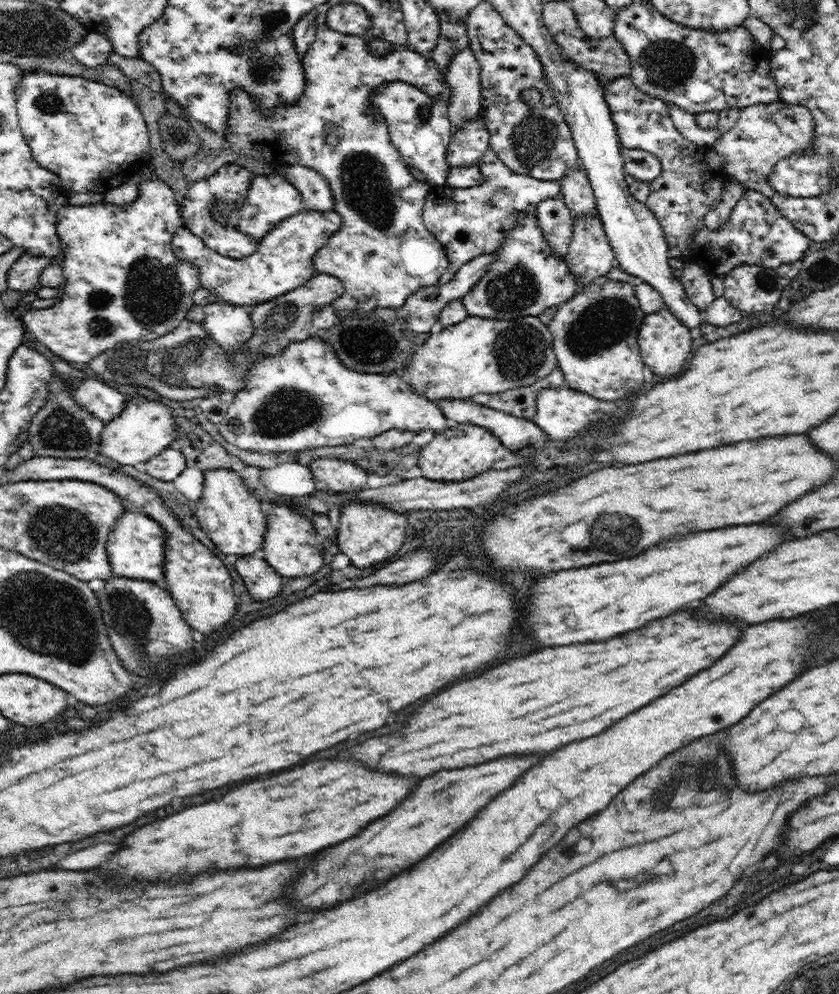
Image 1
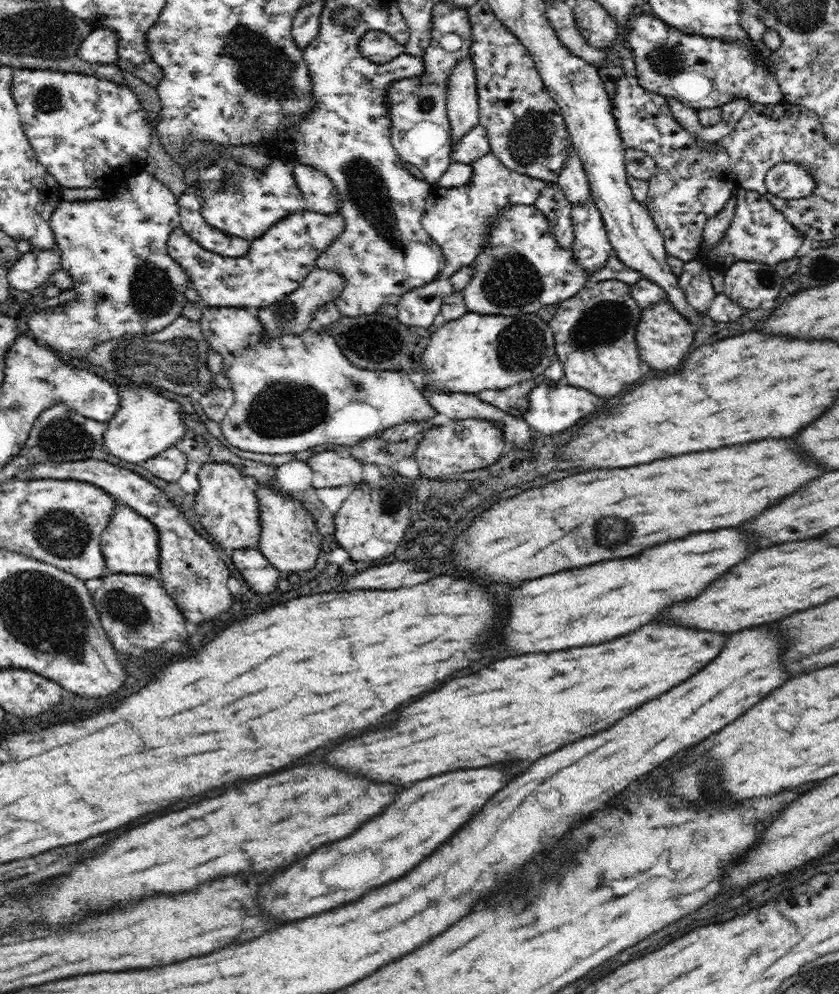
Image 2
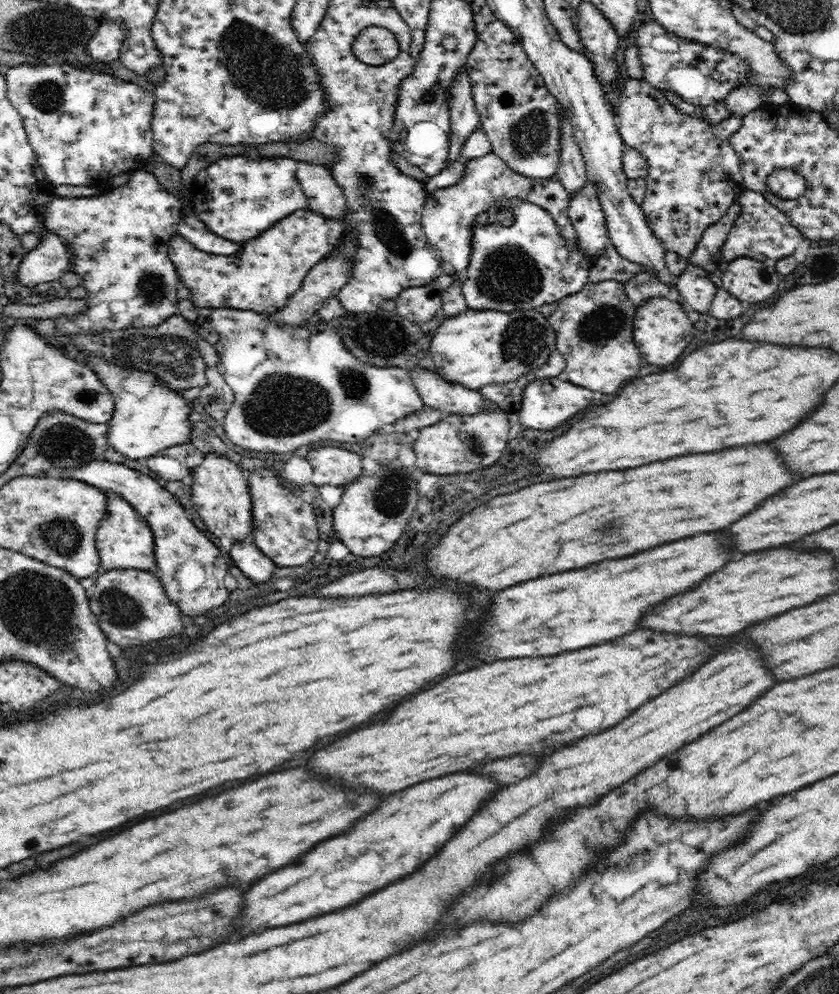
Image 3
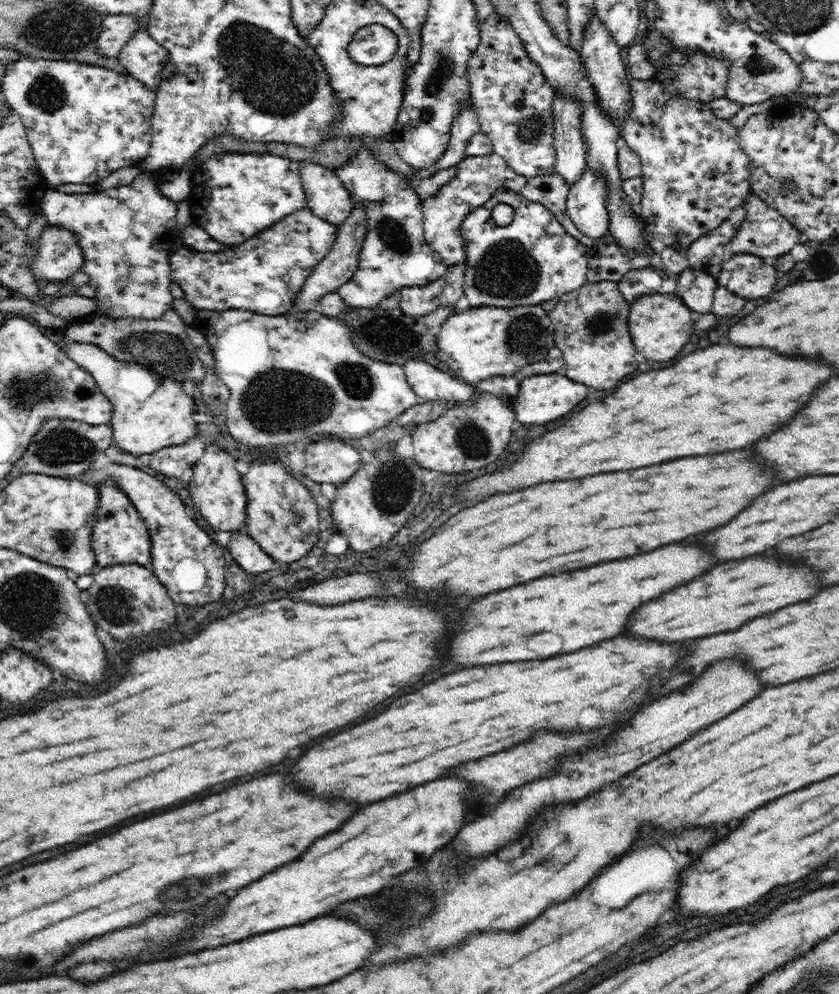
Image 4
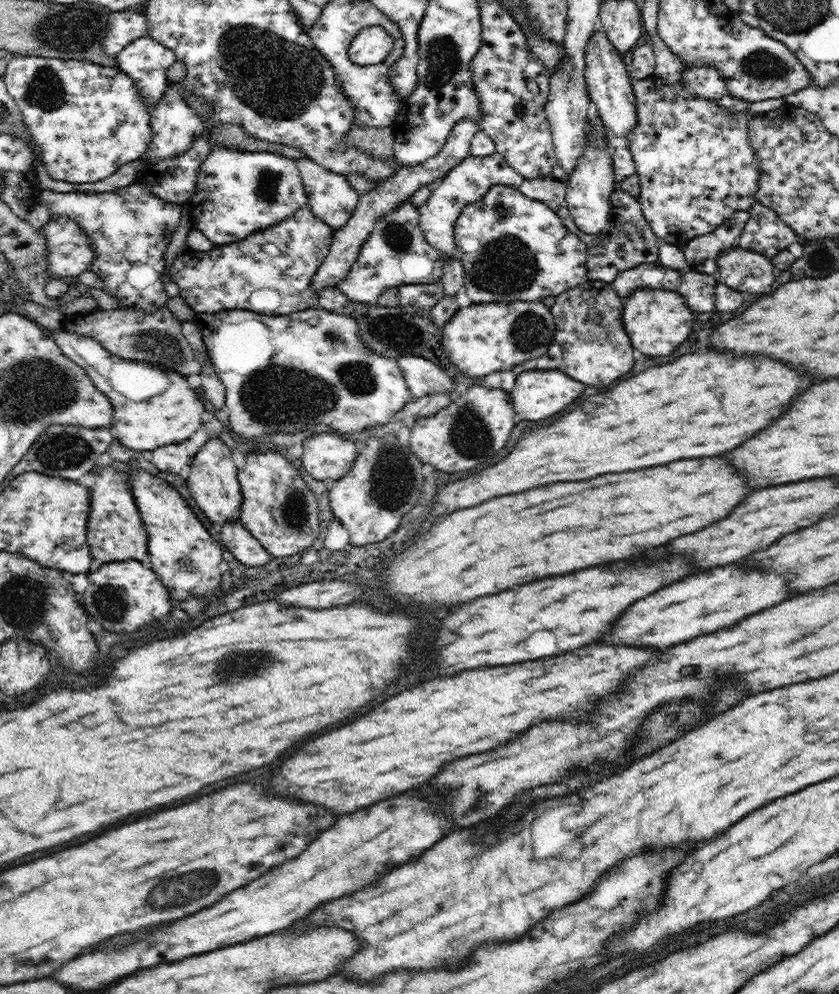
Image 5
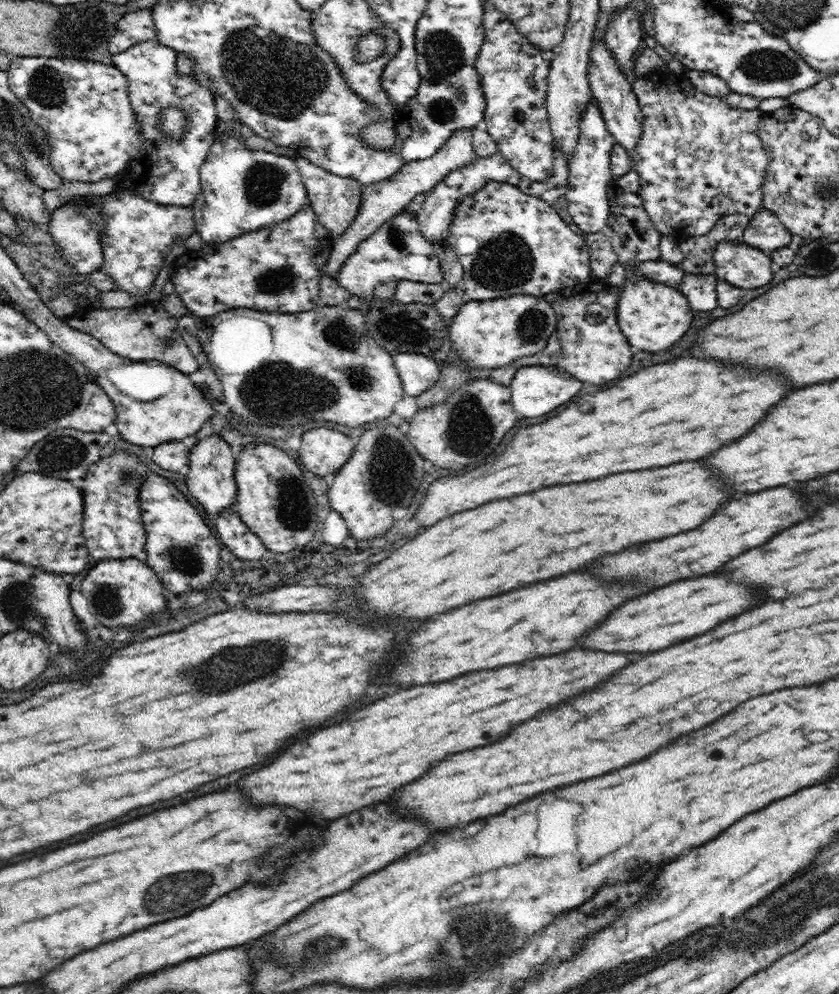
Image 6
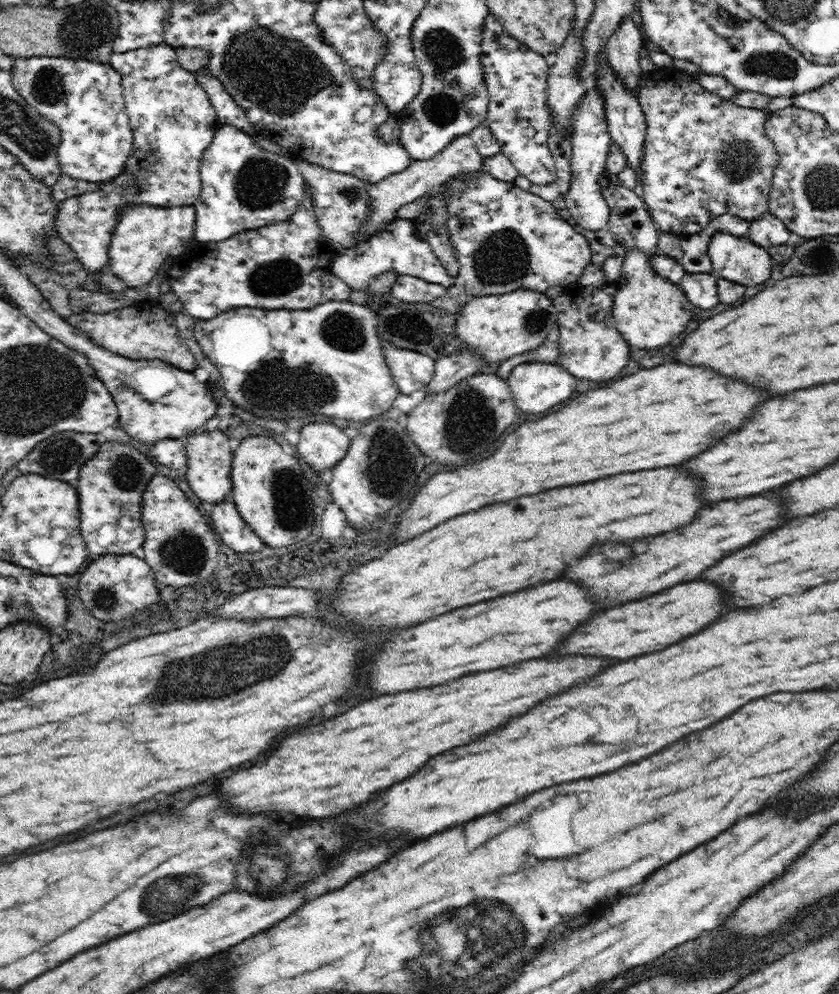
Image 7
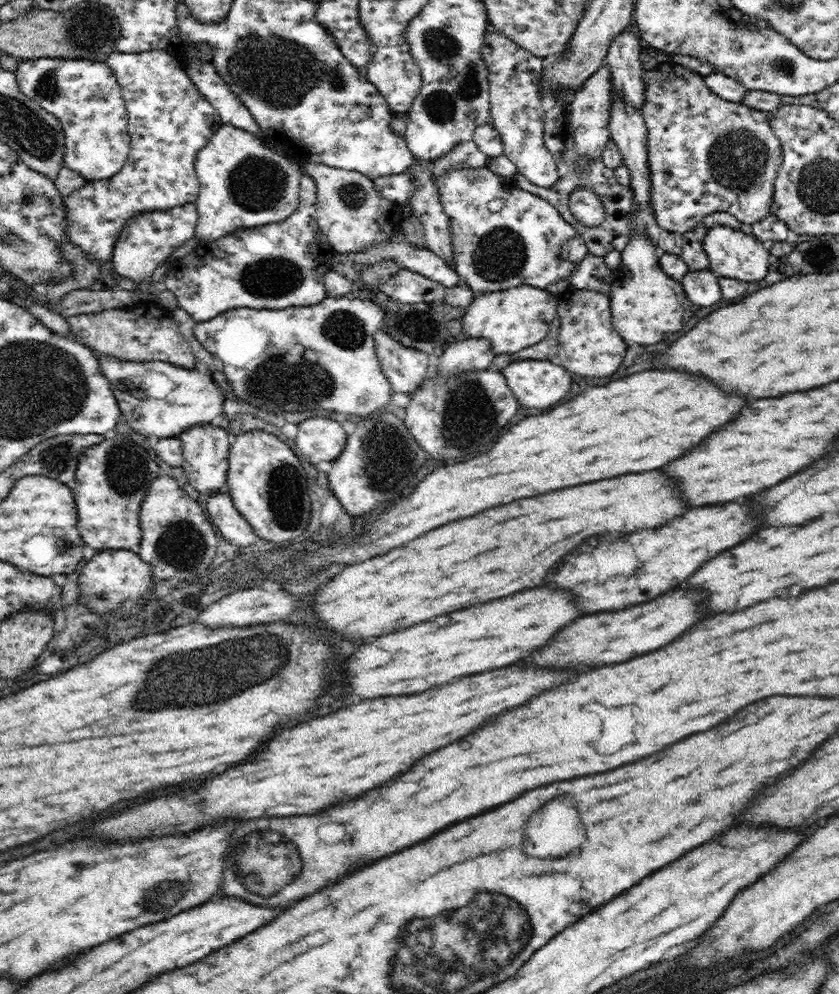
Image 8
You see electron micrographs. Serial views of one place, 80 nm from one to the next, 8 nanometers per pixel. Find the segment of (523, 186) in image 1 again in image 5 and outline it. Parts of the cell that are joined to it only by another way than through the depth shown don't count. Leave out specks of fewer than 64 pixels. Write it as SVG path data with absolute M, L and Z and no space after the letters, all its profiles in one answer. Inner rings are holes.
M496 151L491 156L471 156L464 162L451 168L451 171L439 182L433 185L430 196L424 205L418 207L419 225L423 230L428 244L440 251L441 256L458 258L456 239L454 239L454 226L456 218L460 216L462 208L478 202L494 184L506 184L519 189L525 177L518 174L508 162Z

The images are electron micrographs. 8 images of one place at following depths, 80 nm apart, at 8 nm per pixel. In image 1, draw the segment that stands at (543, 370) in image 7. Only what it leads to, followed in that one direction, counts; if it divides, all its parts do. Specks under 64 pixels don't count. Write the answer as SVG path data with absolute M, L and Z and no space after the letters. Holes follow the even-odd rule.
M567 386L565 388L546 388L538 392L536 396L536 414L534 422L542 431L544 431L552 440L570 440L584 430L590 430L594 422L600 422L604 418L604 402L596 400L588 394L576 392Z

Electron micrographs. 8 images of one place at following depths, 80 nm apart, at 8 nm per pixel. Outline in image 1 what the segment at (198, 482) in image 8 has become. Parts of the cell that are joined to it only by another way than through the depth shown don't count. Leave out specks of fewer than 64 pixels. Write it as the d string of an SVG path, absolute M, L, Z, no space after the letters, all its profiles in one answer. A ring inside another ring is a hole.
M214 468L214 470L206 470L203 475L204 490L202 490L202 499L197 503L197 517L201 528L212 539L218 551L225 555L246 556L246 554L254 554L256 550L260 550L264 544L264 534L266 534L266 516L260 509L261 500L249 491L242 477L233 470Z

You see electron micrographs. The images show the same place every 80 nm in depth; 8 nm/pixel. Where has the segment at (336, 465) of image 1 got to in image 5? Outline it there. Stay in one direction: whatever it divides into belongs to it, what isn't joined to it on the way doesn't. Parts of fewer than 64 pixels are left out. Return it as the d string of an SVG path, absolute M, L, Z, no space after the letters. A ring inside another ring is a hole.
M332 431L308 437L302 445L303 455L299 463L305 468L307 476L312 476L316 480L325 481L331 478L336 481L338 478L346 476L358 456L354 442L348 442L348 440L344 440L344 436Z

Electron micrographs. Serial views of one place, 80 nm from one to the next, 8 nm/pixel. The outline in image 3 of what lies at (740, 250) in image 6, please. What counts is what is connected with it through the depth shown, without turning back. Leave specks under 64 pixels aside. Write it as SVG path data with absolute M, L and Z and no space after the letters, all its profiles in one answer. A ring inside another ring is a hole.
M740 256L730 261L722 274L722 288L742 302L762 302L780 282L774 263Z

